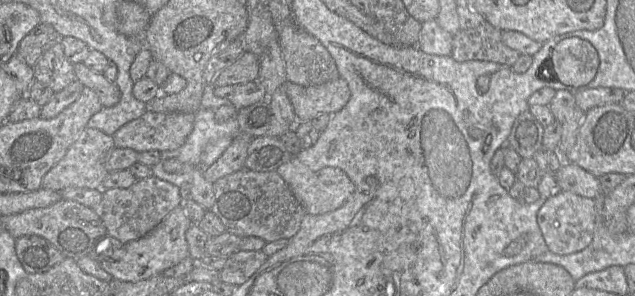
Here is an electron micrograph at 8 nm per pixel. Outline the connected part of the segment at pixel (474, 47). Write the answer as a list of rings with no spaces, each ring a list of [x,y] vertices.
[[[484,22],[453,36],[451,56],[457,62],[480,60],[512,67],[520,54],[503,43],[501,30]]]

